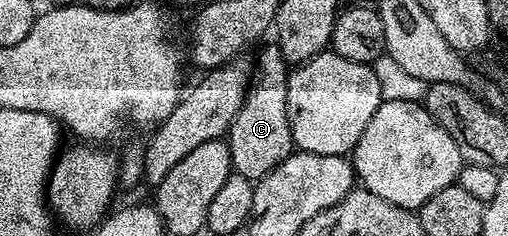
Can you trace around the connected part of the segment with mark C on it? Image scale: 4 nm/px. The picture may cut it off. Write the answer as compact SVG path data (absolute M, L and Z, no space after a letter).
M276 46L265 48L255 60L255 75L252 77L245 102L239 114L231 122L227 133L227 143L231 150L231 162L236 175L254 182L264 179L279 167L295 151L289 107L287 106L287 86L291 65L283 58Z

